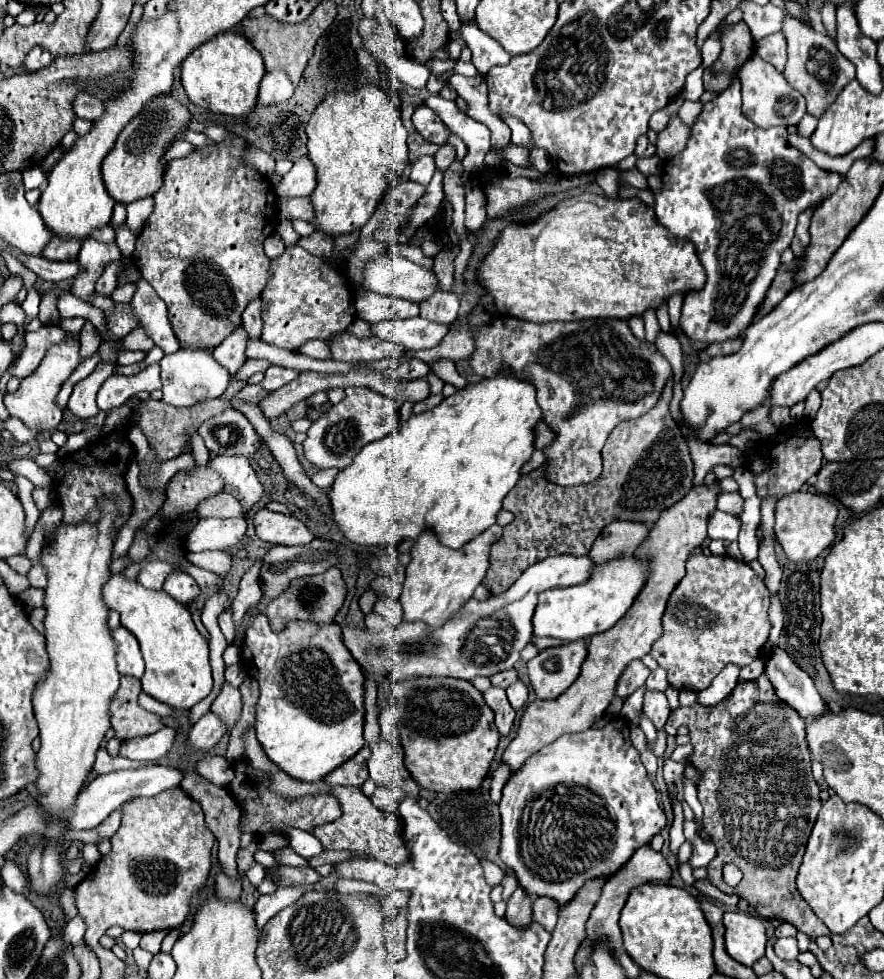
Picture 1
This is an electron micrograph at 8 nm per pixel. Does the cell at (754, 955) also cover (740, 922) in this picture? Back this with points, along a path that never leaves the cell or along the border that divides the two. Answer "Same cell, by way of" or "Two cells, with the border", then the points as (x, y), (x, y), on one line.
Same cell, by way of (752, 956)

